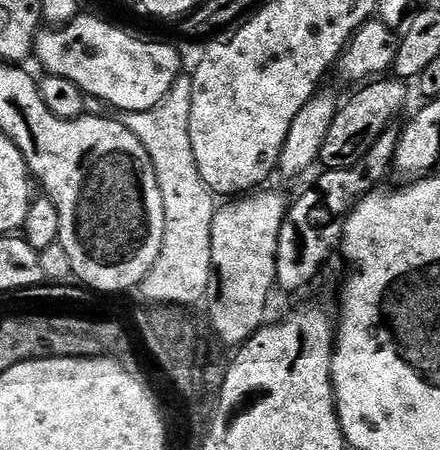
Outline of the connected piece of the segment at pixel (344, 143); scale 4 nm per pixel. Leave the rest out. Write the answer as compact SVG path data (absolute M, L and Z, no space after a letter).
M384 76L361 85L361 90L348 102L346 100L335 116L322 146L321 165L329 170L344 170L360 162L374 140L378 140L378 136L382 136L382 132L393 125L392 118L399 116L400 109L408 98L408 90L404 86L407 85L403 81L392 76Z

